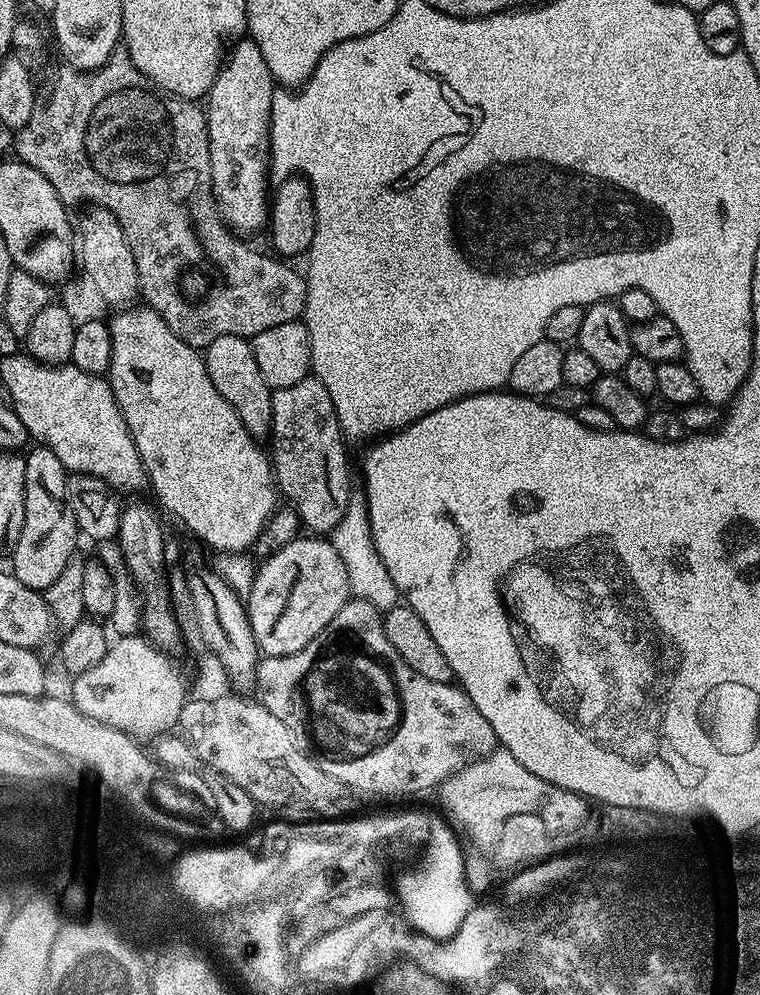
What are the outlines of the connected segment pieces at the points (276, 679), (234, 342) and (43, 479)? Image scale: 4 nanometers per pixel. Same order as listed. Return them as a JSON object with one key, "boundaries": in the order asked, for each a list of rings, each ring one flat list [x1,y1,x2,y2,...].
{"boundaries":[[[355,598,349,599,348,603,342,606,342,610,338,610,338,614,334,614,334,618,330,618,330,626,326,626,326,630,322,630,322,634,318,634,318,638,311,640,305,648,298,650,298,654,264,656,257,663,254,685,256,684,257,690,260,691,259,703,264,704,266,710,270,710,270,714,274,714,274,718,288,724,288,716,284,712,288,712,288,700,290,700,294,682,300,678,300,674,306,680,308,664,316,664,316,668,318,668,322,662,340,660,340,658,368,660,382,670,382,674,388,678,388,682,392,682,398,676,398,690,394,692,394,700,396,700,396,716,404,718,404,726,388,746,384,742,376,750,374,750,374,738,366,736,366,732,360,734,358,742,354,742,350,746,321,748,322,758,326,758,326,760,316,762,316,764,322,766,322,770,326,770,326,774,330,774,330,778,338,778,338,782,346,782,346,786,355,788,361,794,369,792,372,796,412,796,415,792,426,791,427,788,435,789,448,776,454,775,459,768,463,768,471,760,479,760,481,756,488,755,493,748,497,747,498,741,490,722,486,722,486,718,482,718,478,706,474,706,474,702,464,693,464,689,452,682,446,684,430,682,430,678,422,678,422,674,410,670,410,666,406,666,406,662,402,662,398,650,394,650,394,646,390,646,390,638,386,638,381,609,370,606,370,602]],[[223,336,214,338,208,347,203,349,204,365,210,374,210,382,234,406,238,418,242,418,242,426,252,436,267,437,272,430,272,393,266,378,262,378,262,370,258,370,258,362,254,362,254,350,251,343,243,336]],[[43,446,33,449,32,453,24,456,26,522,22,522,22,534,18,534,18,542,10,549,10,571,18,578,18,582,22,582,22,586,30,586,35,592,43,593,54,586,54,582,58,582,58,574,62,574,62,570,70,567,71,560,68,559,76,548,78,529,66,498,69,473,64,471,62,462,58,462,54,450]]]}

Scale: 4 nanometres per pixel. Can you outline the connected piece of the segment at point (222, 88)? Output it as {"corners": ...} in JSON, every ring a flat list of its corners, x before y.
{"corners":[[241,38,231,45,223,61,218,78,212,84,206,97,208,117,208,145,210,146,210,170,212,171,212,192,219,205,220,217,237,234,256,232,270,220,270,184,268,188,268,127,274,81,262,58,262,50,250,38]]}

